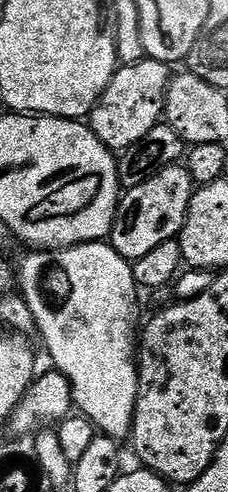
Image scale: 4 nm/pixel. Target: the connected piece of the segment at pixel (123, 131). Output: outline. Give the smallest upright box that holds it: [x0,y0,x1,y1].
[89,57,172,153]

